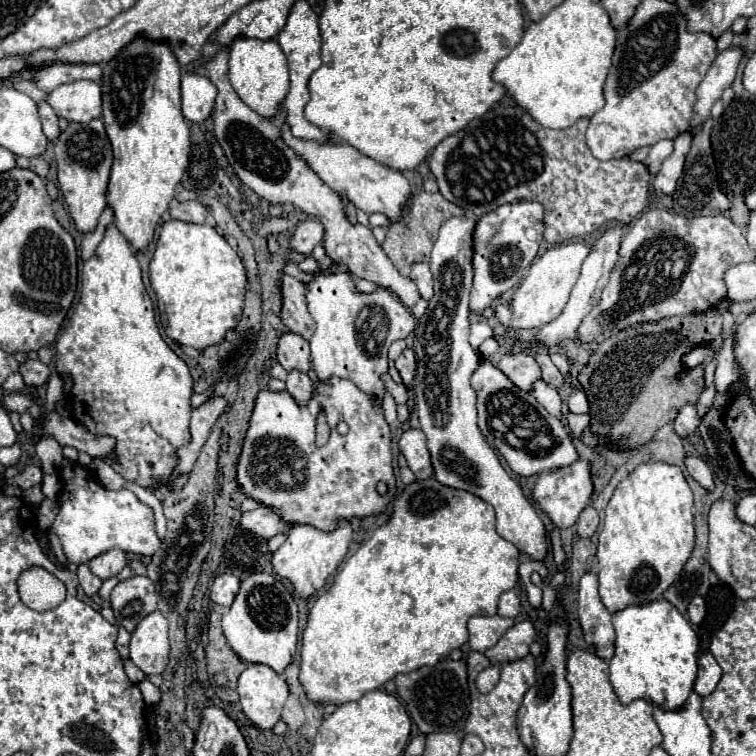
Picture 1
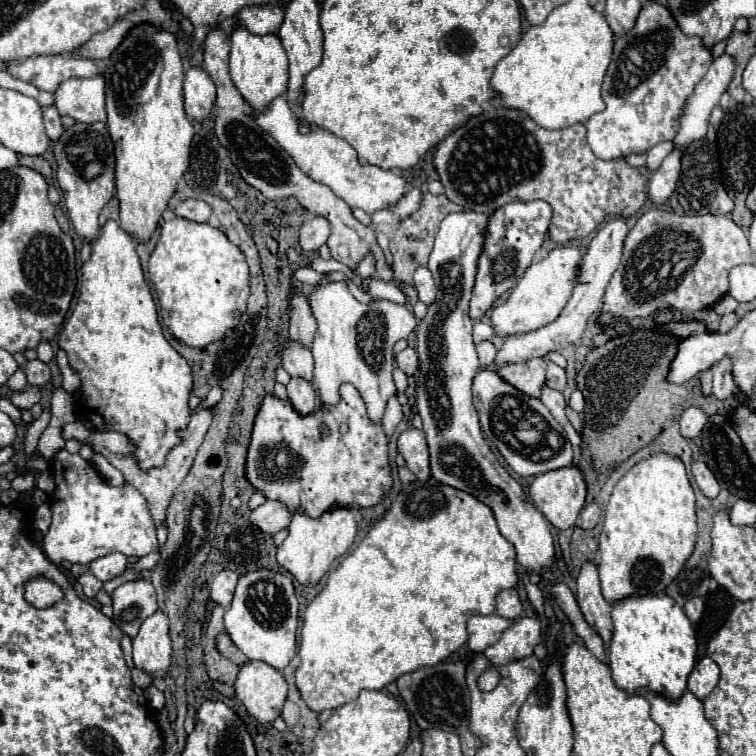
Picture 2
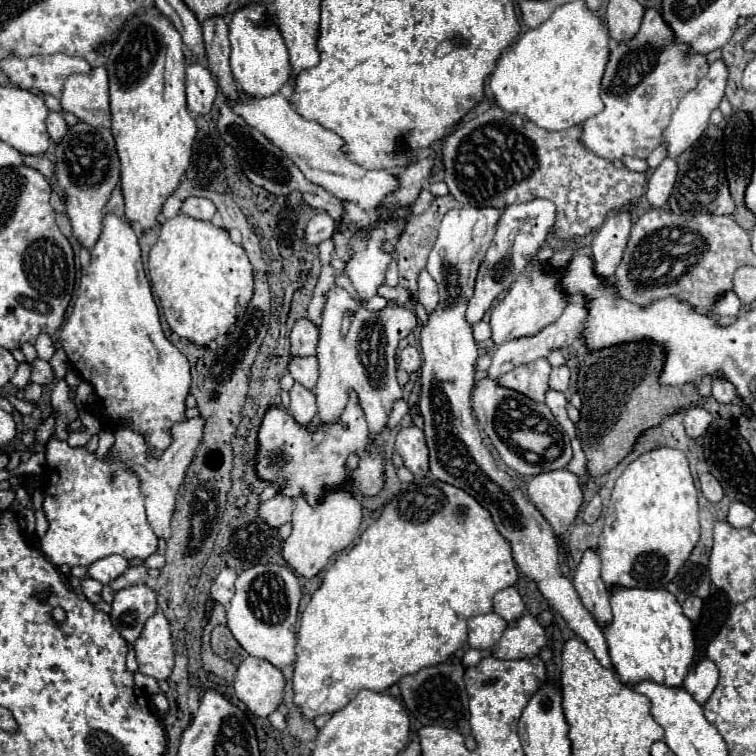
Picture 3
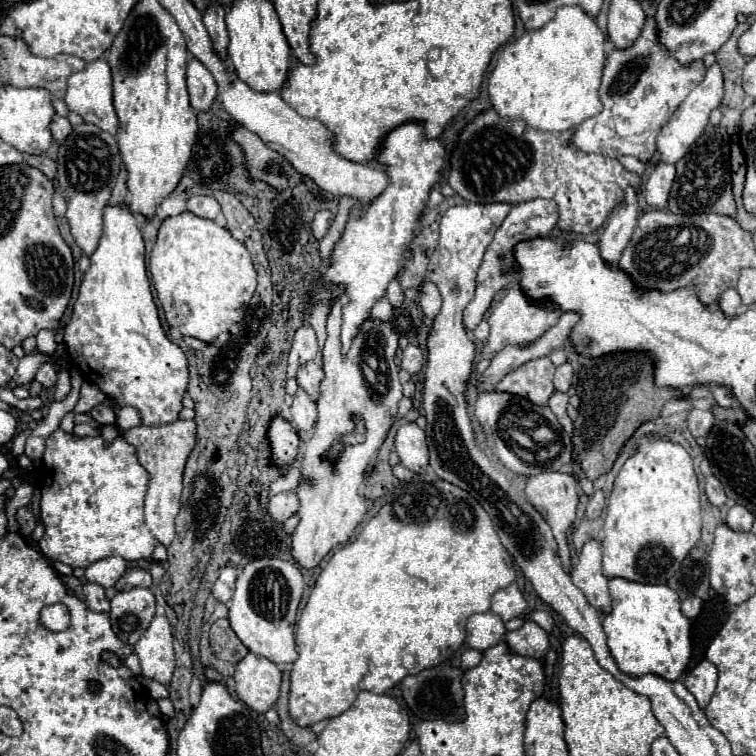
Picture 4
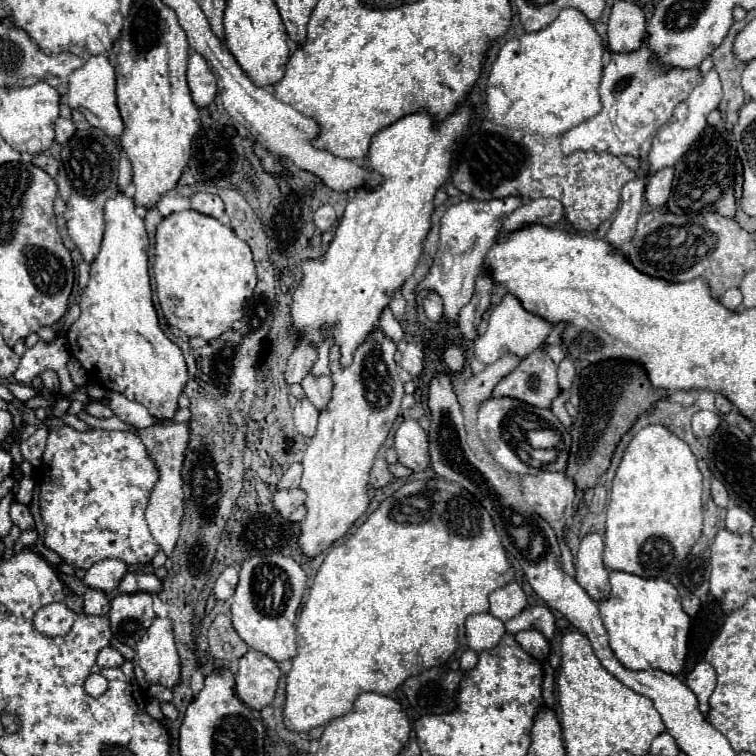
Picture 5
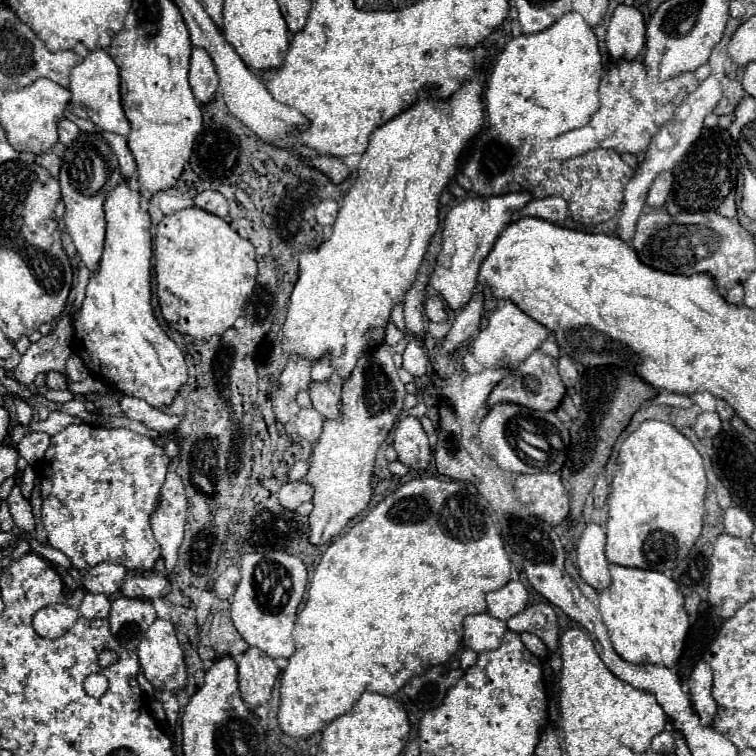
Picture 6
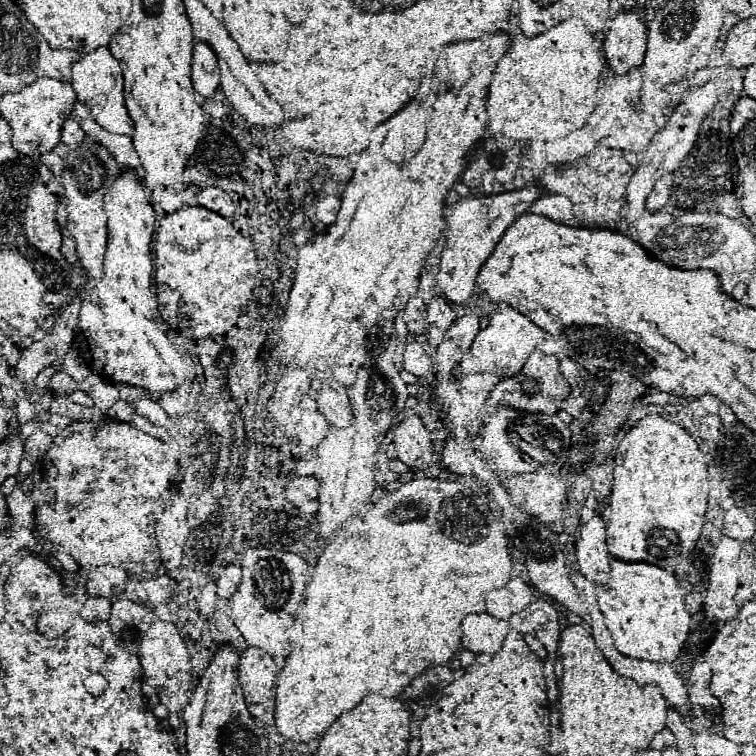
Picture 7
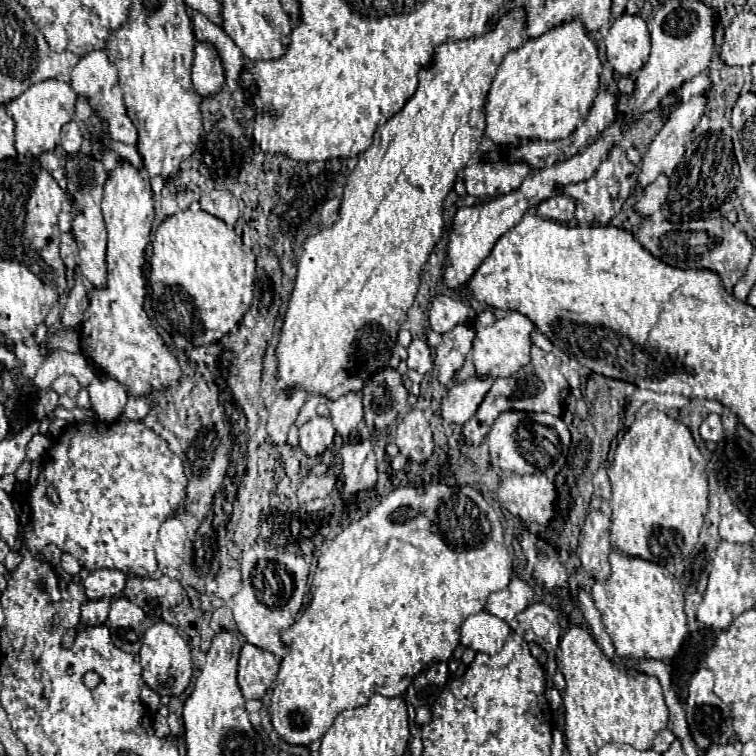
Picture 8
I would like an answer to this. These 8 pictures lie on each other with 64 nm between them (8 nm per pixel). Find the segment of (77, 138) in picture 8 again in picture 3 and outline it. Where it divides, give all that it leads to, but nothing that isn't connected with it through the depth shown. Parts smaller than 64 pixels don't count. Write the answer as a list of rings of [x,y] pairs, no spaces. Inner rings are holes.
[[[50,112],[50,116],[48,116],[48,134],[50,134],[50,138],[54,142],[60,142],[66,132],[68,132],[68,124],[64,122],[62,114]]]

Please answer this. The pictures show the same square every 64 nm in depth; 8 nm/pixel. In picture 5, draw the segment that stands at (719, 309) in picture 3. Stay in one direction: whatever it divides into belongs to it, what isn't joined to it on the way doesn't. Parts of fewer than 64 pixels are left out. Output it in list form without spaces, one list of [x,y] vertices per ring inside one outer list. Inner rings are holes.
[[[730,288],[730,290],[720,298],[720,302],[722,302],[726,308],[730,308],[730,310],[738,310],[738,308],[740,308],[740,290],[738,290],[738,288]]]

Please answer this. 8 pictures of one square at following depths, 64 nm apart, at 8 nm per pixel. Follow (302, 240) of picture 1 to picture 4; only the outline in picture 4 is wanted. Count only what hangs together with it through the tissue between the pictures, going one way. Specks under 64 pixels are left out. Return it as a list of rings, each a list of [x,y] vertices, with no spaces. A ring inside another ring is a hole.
[[[320,210],[320,212],[316,212],[316,216],[314,216],[314,220],[312,220],[312,232],[314,232],[314,236],[316,236],[318,240],[328,232],[332,220],[334,220],[334,214],[332,214],[330,210]]]

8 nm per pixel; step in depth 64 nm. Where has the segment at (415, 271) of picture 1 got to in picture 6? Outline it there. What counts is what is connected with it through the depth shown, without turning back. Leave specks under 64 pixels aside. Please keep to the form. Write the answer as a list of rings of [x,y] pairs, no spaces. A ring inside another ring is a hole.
[[[432,294],[430,298],[426,298],[424,314],[426,314],[428,320],[432,320],[432,322],[444,322],[444,320],[446,320],[446,304],[444,304],[442,296]]]

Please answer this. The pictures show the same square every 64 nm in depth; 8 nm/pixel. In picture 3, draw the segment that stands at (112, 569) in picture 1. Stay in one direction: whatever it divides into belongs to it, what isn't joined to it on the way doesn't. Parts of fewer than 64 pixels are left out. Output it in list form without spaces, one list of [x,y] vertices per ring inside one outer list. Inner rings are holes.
[[[106,556],[102,560],[96,560],[94,564],[88,566],[88,578],[94,578],[102,584],[110,584],[116,580],[128,566],[128,560],[122,556]]]

